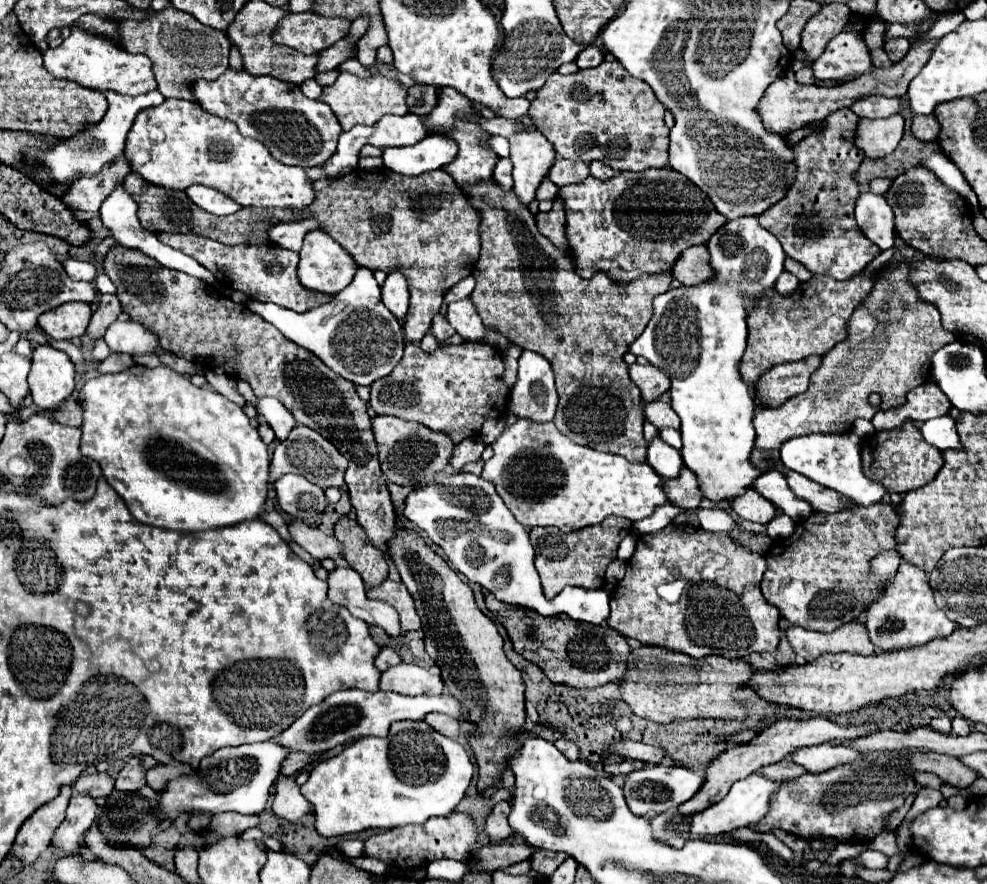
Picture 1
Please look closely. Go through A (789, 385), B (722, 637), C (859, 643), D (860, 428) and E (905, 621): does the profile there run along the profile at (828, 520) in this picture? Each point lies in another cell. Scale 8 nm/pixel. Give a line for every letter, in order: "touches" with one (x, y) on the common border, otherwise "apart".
A: apart
B: touches (761, 590)
C: touches (821, 631)
D: apart
E: touches (875, 598)

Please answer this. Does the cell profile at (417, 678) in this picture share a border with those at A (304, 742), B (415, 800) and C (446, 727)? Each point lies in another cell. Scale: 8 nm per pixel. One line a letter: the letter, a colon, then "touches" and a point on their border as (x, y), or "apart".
A: touches (411, 695)
B: apart
C: apart

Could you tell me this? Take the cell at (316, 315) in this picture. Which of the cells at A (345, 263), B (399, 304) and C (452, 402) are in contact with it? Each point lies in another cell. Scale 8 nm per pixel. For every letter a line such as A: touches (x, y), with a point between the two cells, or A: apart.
A: touches (347, 284)
B: touches (387, 308)
C: touches (394, 367)

